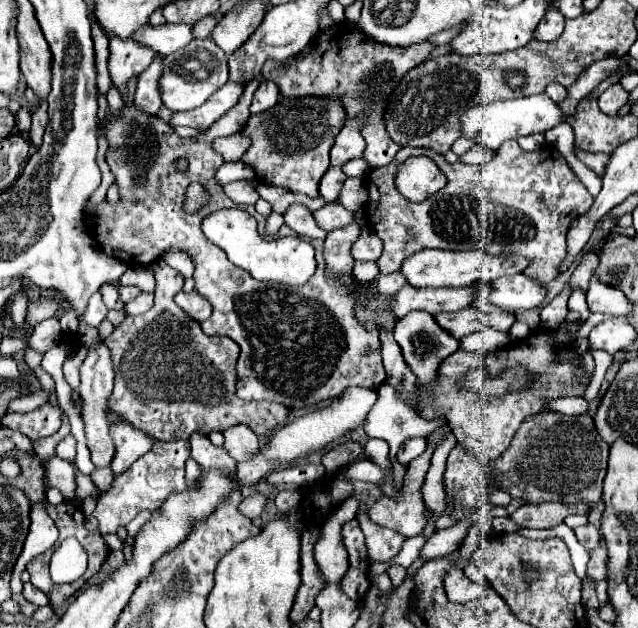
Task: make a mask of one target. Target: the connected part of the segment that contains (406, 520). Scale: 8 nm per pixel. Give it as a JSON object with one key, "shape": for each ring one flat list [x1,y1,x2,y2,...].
{"shape":[[428,442,426,451,409,463,404,477,404,486,403,489,400,490,400,498,382,496,382,498,368,510,368,518,370,518,372,522,376,522,378,526,396,530,398,534,402,534,402,536,406,536,406,538,422,534,422,528,426,526,428,518,426,518,426,506,424,506,424,502,422,502,421,488,422,482,424,482,424,478,430,467,433,451,434,448,432,448,432,444]]}

